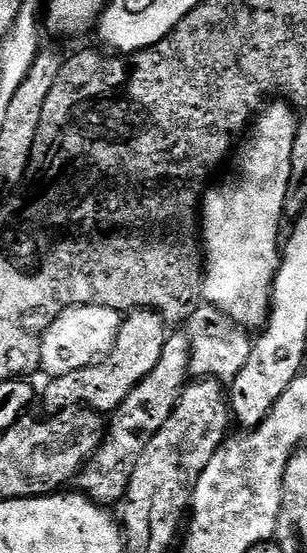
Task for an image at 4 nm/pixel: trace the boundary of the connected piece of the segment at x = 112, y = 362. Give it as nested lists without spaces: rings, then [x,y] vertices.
[[[147,309],[131,312],[121,322],[120,332],[116,338],[116,344],[113,345],[109,355],[104,356],[99,363],[94,363],[82,370],[75,370],[74,373],[53,376],[47,380],[47,385],[40,393],[40,405],[47,410],[47,414],[59,414],[68,406],[83,405],[87,410],[99,411],[101,413],[111,413],[117,411],[122,405],[122,401],[126,401],[126,397],[130,397],[130,393],[139,385],[146,377],[146,373],[150,373],[150,369],[154,369],[154,365],[158,365],[158,357],[164,348],[166,338],[166,324],[164,319],[156,312]]]

